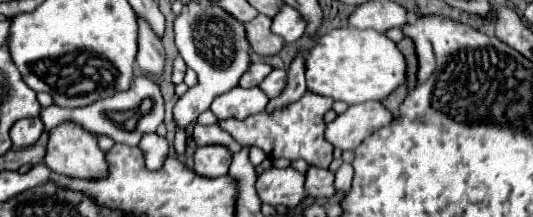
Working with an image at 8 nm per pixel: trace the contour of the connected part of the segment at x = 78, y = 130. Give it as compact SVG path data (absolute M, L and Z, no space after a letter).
M64 121L56 129L50 129L44 163L54 173L60 173L60 175L66 175L66 177L78 177L78 179L104 177L106 169L108 169L106 161L104 161L104 153L100 151L100 147L96 143L96 137L92 133L88 133L84 127L80 127L78 123L72 123L72 121Z

